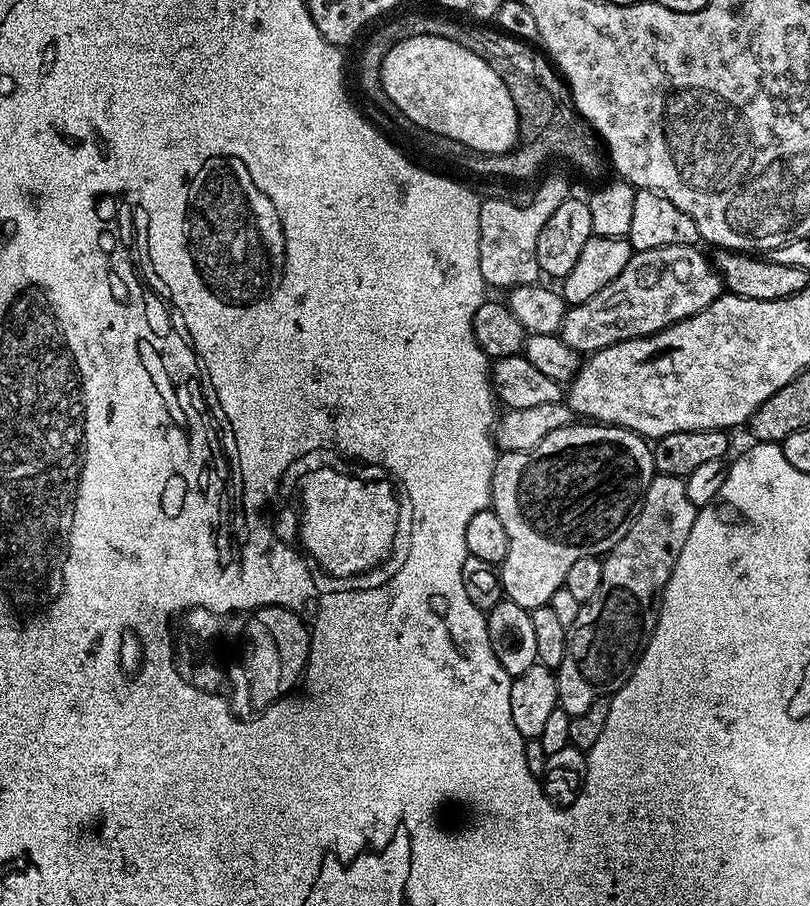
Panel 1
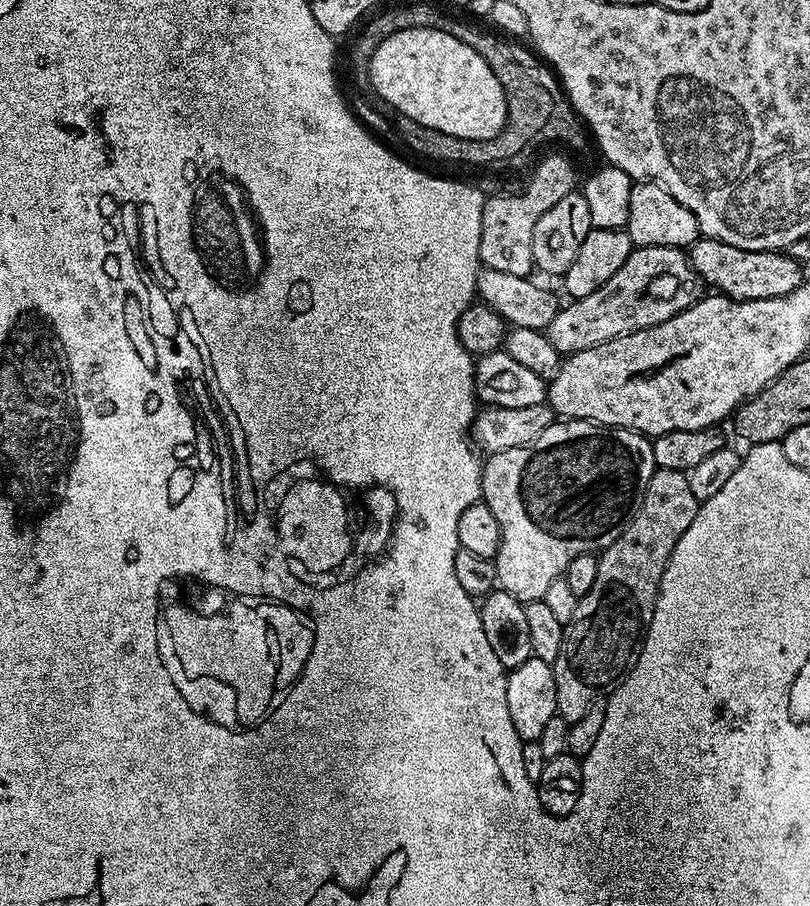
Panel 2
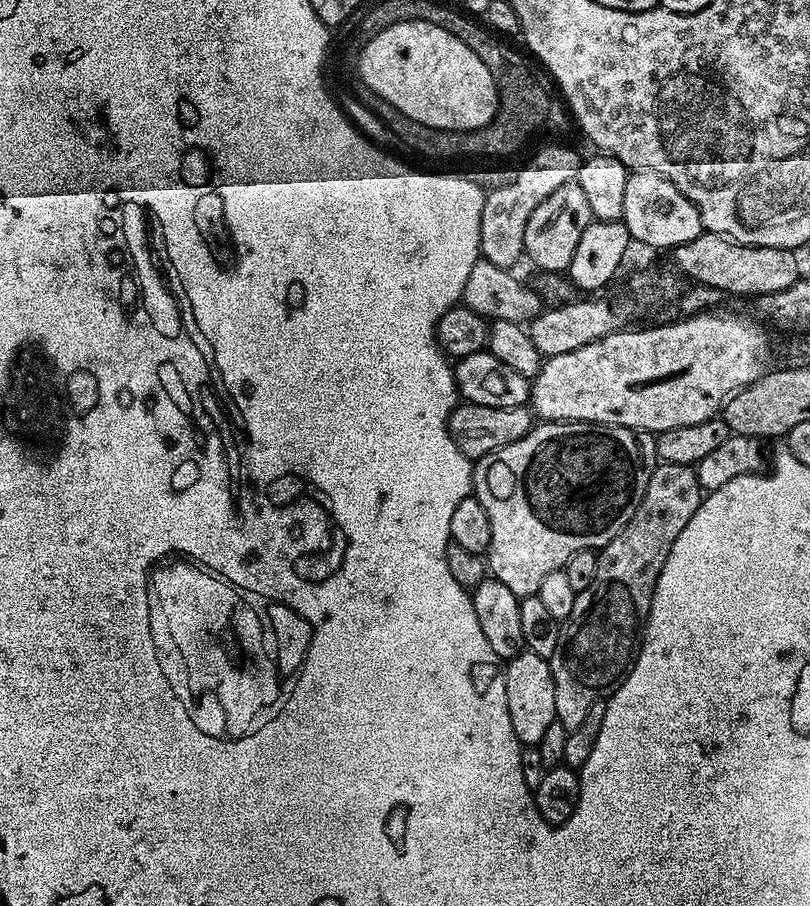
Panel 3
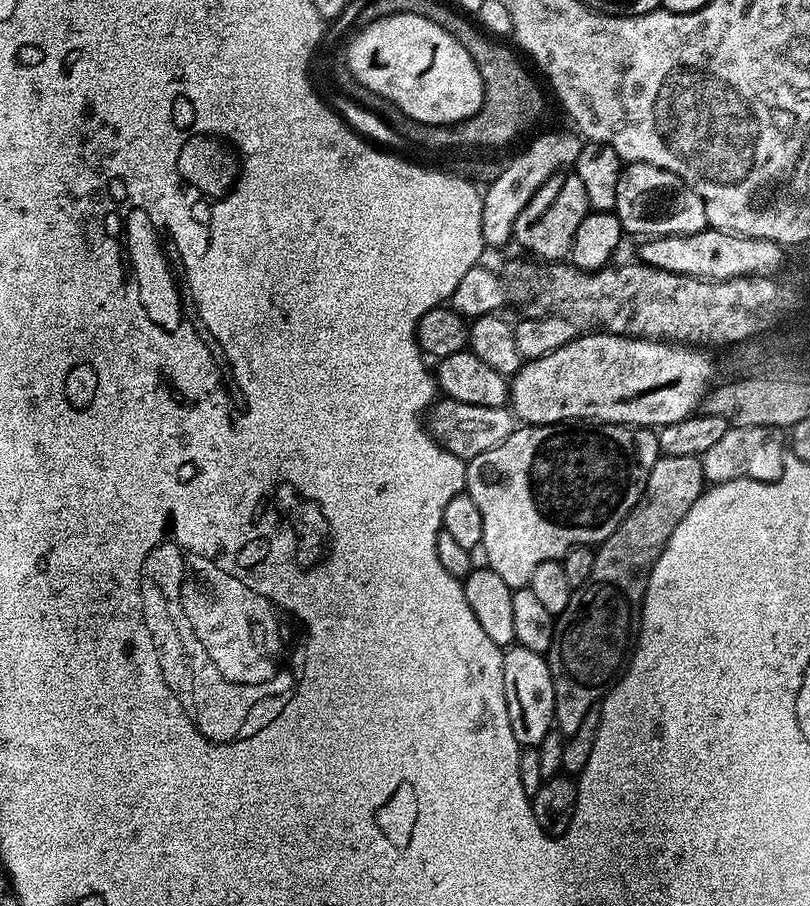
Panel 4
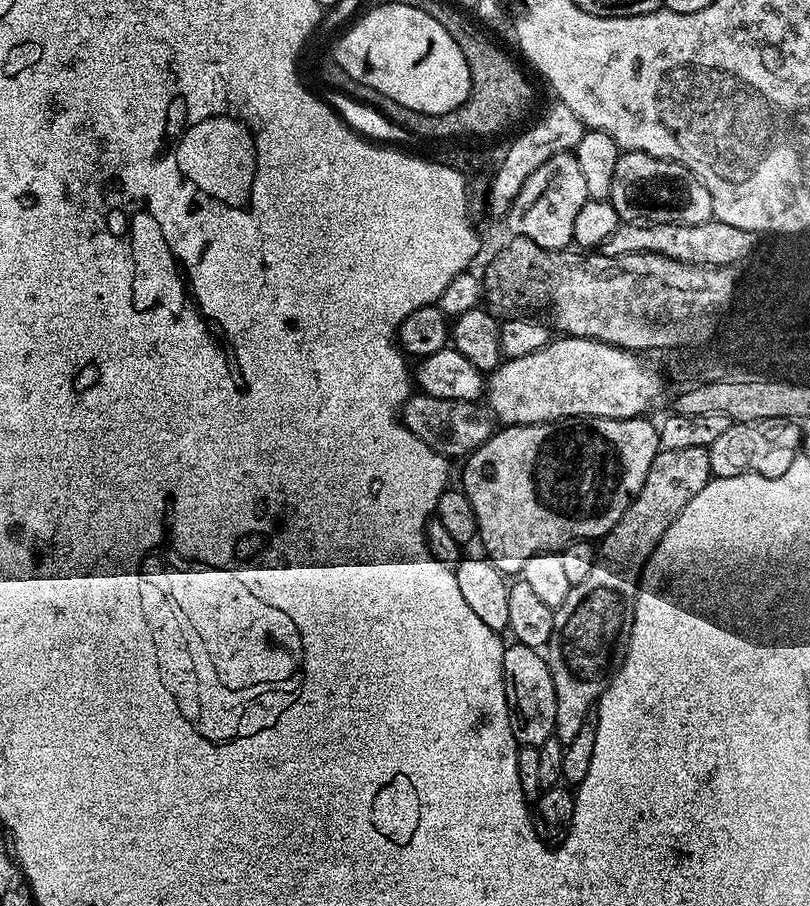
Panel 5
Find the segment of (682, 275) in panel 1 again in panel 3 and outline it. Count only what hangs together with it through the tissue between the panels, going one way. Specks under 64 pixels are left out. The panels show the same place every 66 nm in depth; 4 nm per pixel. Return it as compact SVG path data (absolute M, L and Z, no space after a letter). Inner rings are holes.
M648 268L645 272L636 272L633 274L632 277L628 280L628 285L625 288L620 288L617 290L613 296L604 296L608 294L596 294L593 295L591 298L580 298L584 300L575 300L575 298L569 299L567 302L560 302L557 303L555 306L548 306L545 307L539 315L537 315L534 319L532 319L531 324L527 325L528 333L530 334L530 338L534 342L534 346L538 346L538 350L540 351L541 357L547 358L549 356L557 356L558 354L570 354L570 350L578 350L578 346L586 346L590 342L598 342L598 338L606 338L610 334L614 334L615 332L623 332L629 326L635 325L637 322L635 320L640 320L643 318L644 315L647 314L651 308L660 308L663 306L667 300L675 301L677 297L681 295L682 289L680 289L680 283L682 283L681 277L677 275L675 271L669 270L669 272L659 272L656 268Z

